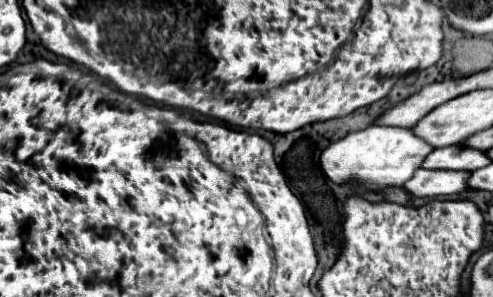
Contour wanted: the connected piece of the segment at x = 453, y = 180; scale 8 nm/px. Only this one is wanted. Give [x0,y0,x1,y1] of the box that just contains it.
[403,169,469,197]

